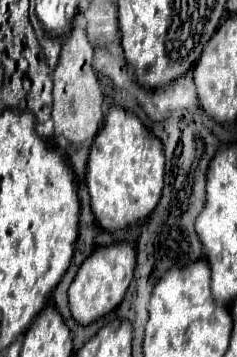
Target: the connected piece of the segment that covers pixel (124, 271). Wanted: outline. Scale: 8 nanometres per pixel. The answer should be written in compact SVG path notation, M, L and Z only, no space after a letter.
M116 242L110 246L100 246L96 248L80 266L70 290L68 290L68 300L70 300L70 312L80 324L90 324L96 318L108 314L114 310L122 298L124 292L132 280L136 268L136 250L130 242Z

